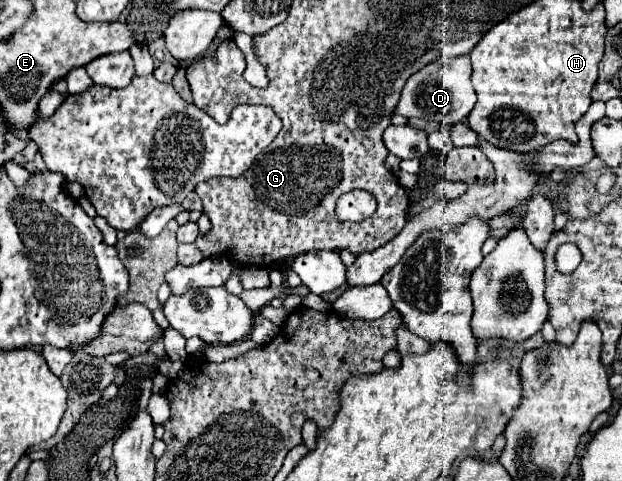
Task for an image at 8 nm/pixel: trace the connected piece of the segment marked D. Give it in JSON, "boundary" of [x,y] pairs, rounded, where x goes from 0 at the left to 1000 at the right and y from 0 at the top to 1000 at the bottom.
{"boundary":[[[752,114],[723,119],[723,123],[704,119],[701,127],[688,131],[688,139],[675,143],[669,156],[662,156],[653,168],[653,177],[646,185],[646,202],[637,222],[637,235],[643,235],[656,247],[659,243],[695,247],[711,260],[730,260],[736,252],[746,252],[765,214],[765,193],[756,173],[756,152],[759,152],[759,143],[752,131]]]}

